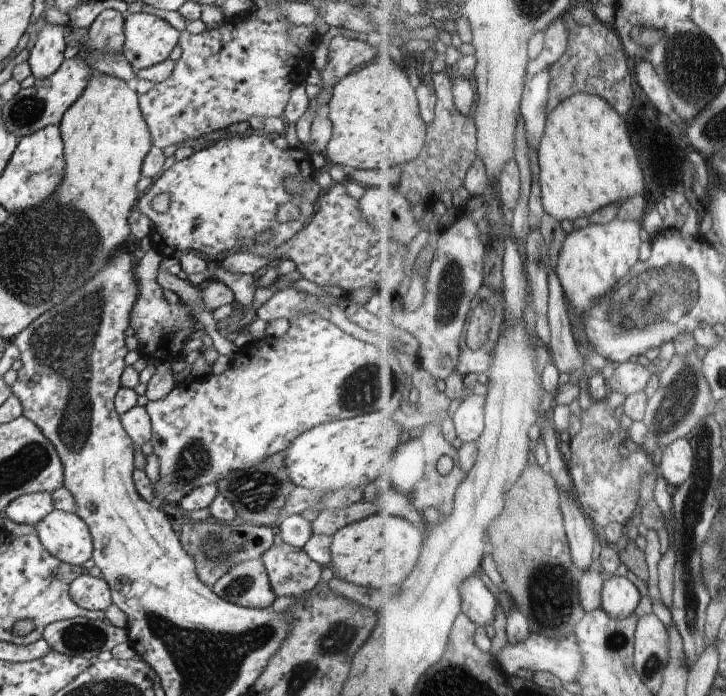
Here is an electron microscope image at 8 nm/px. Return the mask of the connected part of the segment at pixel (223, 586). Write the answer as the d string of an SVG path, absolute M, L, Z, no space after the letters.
M260 559L230 568L211 589L222 600L246 608L265 609L277 598Z

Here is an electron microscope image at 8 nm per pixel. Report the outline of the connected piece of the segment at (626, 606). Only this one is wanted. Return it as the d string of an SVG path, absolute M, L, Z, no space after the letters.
M613 576L606 581L604 604L613 617L628 619L640 608L644 594L644 586L636 586L628 576Z

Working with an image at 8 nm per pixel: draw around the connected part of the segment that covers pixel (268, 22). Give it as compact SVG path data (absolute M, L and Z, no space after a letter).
M266 4L262 8L255 6L248 16L236 22L225 19L219 30L206 30L197 35L190 34L188 30L181 31L182 54L174 64L173 72L166 80L139 95L142 118L148 126L153 146L161 149L170 145L188 147L189 140L210 132L228 130L232 124L250 120L252 116L281 118L290 91L304 82L310 67L309 56L288 38L292 27L293 24L282 16L278 4Z

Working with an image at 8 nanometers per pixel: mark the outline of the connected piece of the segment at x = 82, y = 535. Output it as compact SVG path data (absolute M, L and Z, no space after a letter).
M54 509L34 525L44 548L66 564L81 566L92 558L93 540L76 513Z

